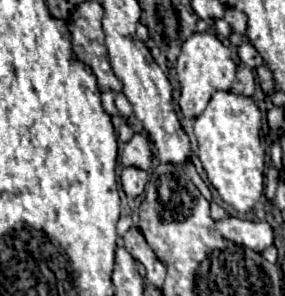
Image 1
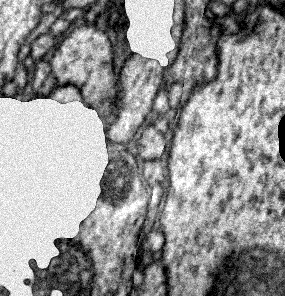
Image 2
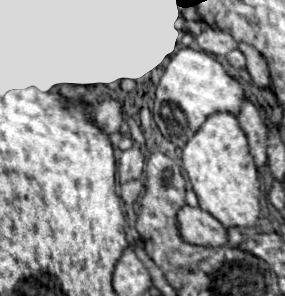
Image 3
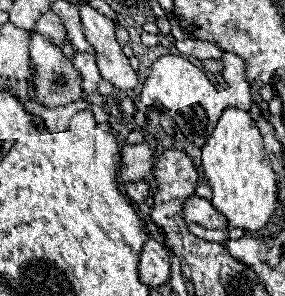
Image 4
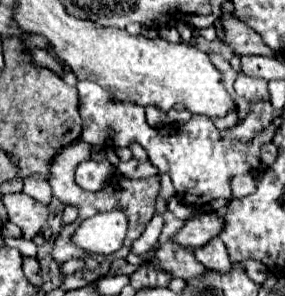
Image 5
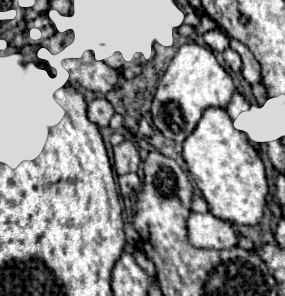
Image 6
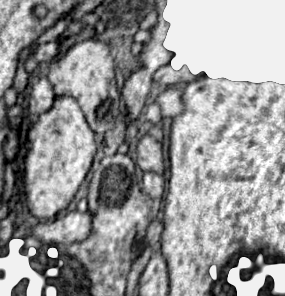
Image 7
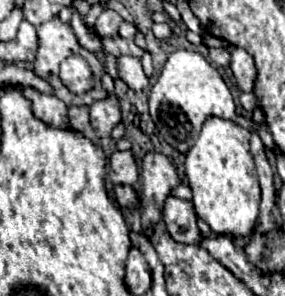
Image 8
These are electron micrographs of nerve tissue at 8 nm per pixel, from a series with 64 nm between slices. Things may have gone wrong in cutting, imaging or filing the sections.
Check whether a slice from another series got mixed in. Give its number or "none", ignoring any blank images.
5

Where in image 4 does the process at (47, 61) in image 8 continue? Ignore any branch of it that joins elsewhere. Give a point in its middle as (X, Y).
(50, 66)

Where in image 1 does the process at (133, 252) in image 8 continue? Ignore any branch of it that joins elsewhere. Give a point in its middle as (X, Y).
(129, 287)

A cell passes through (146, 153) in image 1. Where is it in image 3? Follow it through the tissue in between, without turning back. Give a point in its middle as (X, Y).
(131, 167)

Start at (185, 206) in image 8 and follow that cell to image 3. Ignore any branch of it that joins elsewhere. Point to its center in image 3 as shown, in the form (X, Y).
(197, 227)

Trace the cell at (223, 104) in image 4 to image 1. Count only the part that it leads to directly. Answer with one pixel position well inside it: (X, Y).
(204, 65)

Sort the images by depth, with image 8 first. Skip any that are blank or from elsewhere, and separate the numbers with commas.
8, 4, 3, 6, 7, 2, 1

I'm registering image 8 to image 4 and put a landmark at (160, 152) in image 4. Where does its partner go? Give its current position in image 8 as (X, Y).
(146, 154)

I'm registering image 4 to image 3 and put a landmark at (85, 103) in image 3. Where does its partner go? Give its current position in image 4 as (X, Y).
(63, 110)

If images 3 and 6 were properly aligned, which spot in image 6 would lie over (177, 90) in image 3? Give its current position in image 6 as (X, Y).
(178, 89)

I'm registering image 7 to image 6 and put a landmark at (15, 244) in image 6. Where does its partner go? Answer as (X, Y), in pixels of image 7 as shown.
(267, 240)

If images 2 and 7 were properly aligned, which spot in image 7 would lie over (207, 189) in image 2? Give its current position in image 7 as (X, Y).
(208, 175)

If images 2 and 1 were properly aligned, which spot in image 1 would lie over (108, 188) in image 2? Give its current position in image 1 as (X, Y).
(178, 199)

